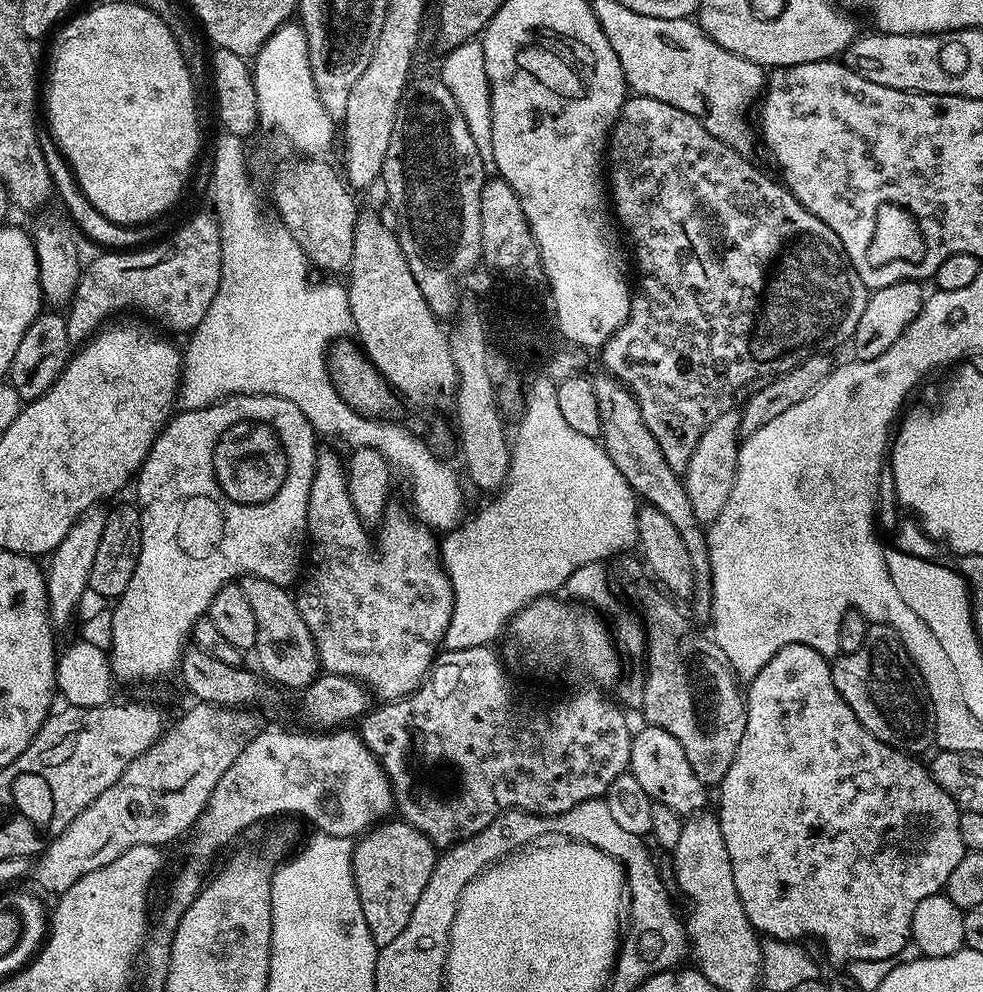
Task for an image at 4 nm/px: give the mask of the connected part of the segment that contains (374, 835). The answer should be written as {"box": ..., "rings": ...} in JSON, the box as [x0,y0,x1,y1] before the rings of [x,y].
{"box":[352,818,438,949],"rings":[[[403,818],[395,819],[381,822],[363,833],[352,849],[354,882],[362,902],[362,914],[366,914],[366,926],[370,926],[370,938],[374,938],[377,949],[385,948],[406,930],[414,905],[422,890],[426,890],[430,874],[434,874],[438,855],[436,845],[427,834],[410,826]]]}

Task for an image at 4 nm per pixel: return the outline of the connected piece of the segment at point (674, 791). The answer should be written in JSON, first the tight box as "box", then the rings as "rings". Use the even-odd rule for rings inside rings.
{"box":[630,726,706,814],"rings":[[[644,726],[640,733],[631,737],[630,769],[631,779],[657,804],[670,806],[670,810],[681,814],[696,814],[701,811],[704,804],[706,786],[690,770],[690,762],[686,762],[686,753],[682,751],[681,744],[674,739],[674,734],[666,734],[666,730]]]}

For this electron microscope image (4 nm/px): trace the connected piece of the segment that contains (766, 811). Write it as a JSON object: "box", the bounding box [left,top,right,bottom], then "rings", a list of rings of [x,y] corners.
{"box":[718,646,966,962],"rings":[[[782,646],[778,654],[774,654],[774,658],[770,658],[770,662],[766,662],[766,666],[762,666],[762,670],[747,685],[746,703],[748,713],[742,742],[738,742],[734,762],[730,762],[730,770],[718,786],[720,829],[730,854],[734,886],[738,890],[746,918],[756,927],[757,933],[774,940],[800,942],[805,939],[803,936],[817,936],[824,940],[825,950],[842,962],[888,959],[898,954],[911,941],[912,919],[918,902],[922,902],[922,898],[943,893],[947,889],[950,874],[954,874],[954,866],[958,866],[958,862],[962,862],[966,855],[962,833],[958,830],[961,814],[959,806],[954,798],[950,798],[950,794],[946,794],[946,790],[942,790],[942,786],[938,786],[931,771],[916,761],[919,759],[915,755],[874,738],[874,734],[870,734],[870,730],[866,730],[866,726],[854,718],[854,710],[846,706],[842,694],[838,694],[834,686],[829,657],[818,654],[818,650],[810,646]]]}

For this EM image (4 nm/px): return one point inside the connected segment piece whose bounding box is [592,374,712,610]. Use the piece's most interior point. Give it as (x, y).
(623, 432)

